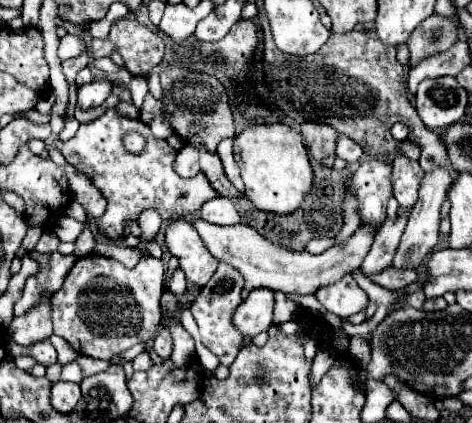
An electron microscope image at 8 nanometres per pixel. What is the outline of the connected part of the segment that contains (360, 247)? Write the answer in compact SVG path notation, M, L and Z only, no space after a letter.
M201 218L195 220L195 230L199 232L199 236L203 238L203 242L207 244L209 252L219 258L225 264L231 264L235 270L239 270L243 274L245 286L242 291L243 300L248 296L251 290L255 288L269 288L269 290L279 290L283 294L299 294L299 296L307 296L307 294L315 294L319 288L329 286L333 282L337 282L339 278L343 278L345 274L351 274L355 270L361 268L361 262L365 260L367 252L371 250L371 244L375 240L375 234L379 230L379 226L369 226L369 224L361 224L359 230L349 236L341 246L333 246L329 250L325 250L319 256L313 256L305 250L295 252L289 248L281 248L273 242L269 242L267 238L263 238L257 230L253 230L251 226L245 224L235 224L235 226L211 226L209 222L203 222Z

